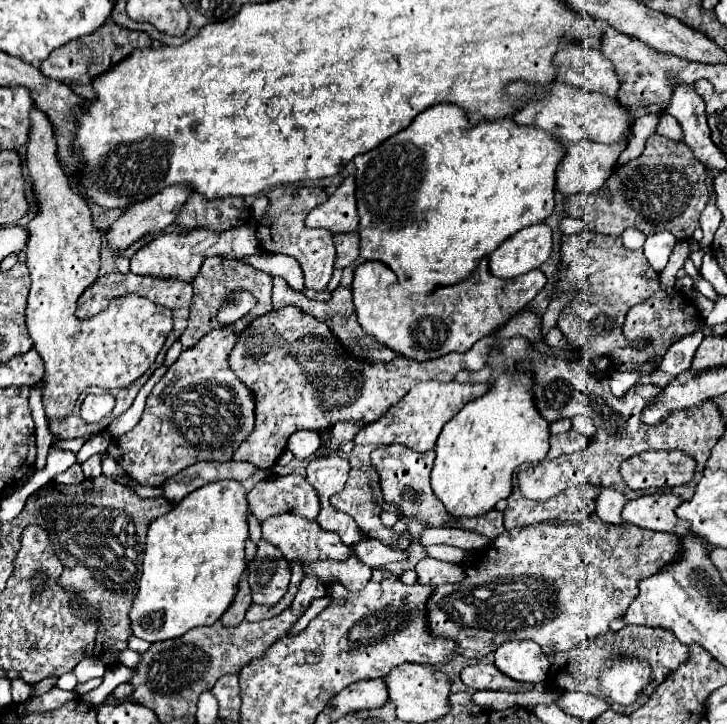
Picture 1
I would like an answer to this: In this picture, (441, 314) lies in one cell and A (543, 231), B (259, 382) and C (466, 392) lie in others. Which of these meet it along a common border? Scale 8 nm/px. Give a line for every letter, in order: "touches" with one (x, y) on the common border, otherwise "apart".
A: touches (507, 278)
B: touches (443, 355)
C: apart

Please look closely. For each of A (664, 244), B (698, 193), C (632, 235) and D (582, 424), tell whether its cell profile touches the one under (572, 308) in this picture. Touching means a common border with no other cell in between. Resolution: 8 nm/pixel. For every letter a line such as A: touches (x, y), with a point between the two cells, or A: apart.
A: touches (649, 263)
B: touches (602, 233)
C: touches (626, 246)
D: apart

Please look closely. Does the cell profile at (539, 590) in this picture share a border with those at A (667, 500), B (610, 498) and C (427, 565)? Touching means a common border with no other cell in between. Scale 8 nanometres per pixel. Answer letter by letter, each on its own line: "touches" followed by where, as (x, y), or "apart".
A: touches (652, 529)
B: touches (610, 522)
C: touches (452, 582)

